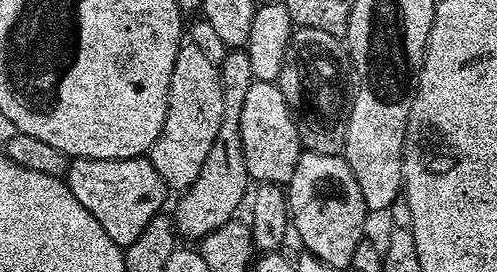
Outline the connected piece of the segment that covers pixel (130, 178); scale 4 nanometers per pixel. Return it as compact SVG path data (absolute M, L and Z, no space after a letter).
M148 157L116 158L115 160L95 160L94 158L75 158L70 161L63 177L71 196L103 224L103 232L111 236L115 246L122 248L135 244L139 232L147 228L152 218L162 213L167 195L165 182L155 172Z

